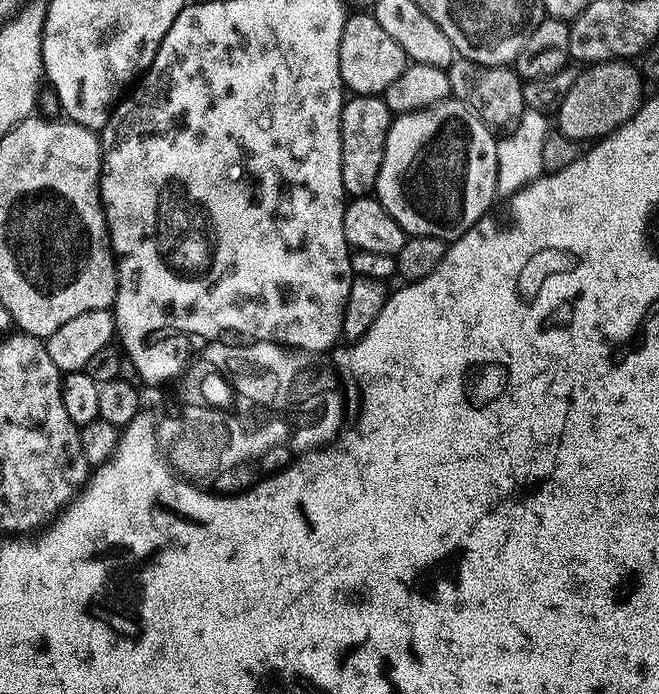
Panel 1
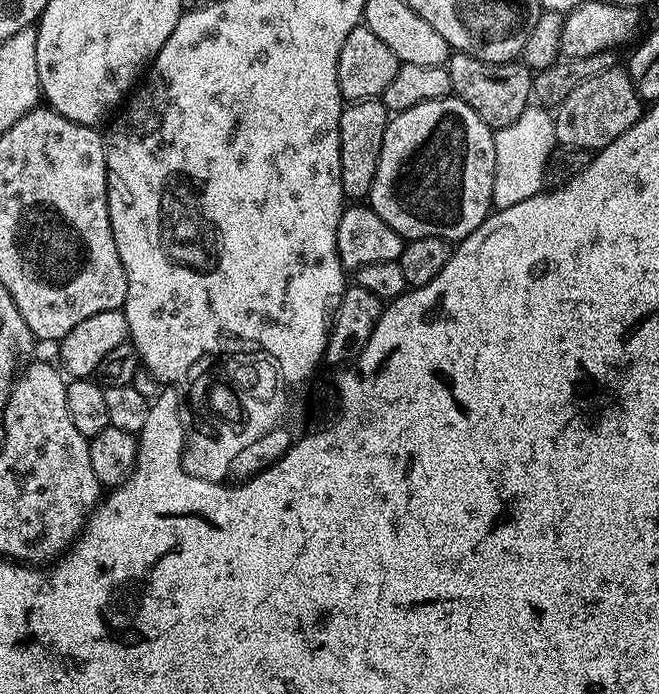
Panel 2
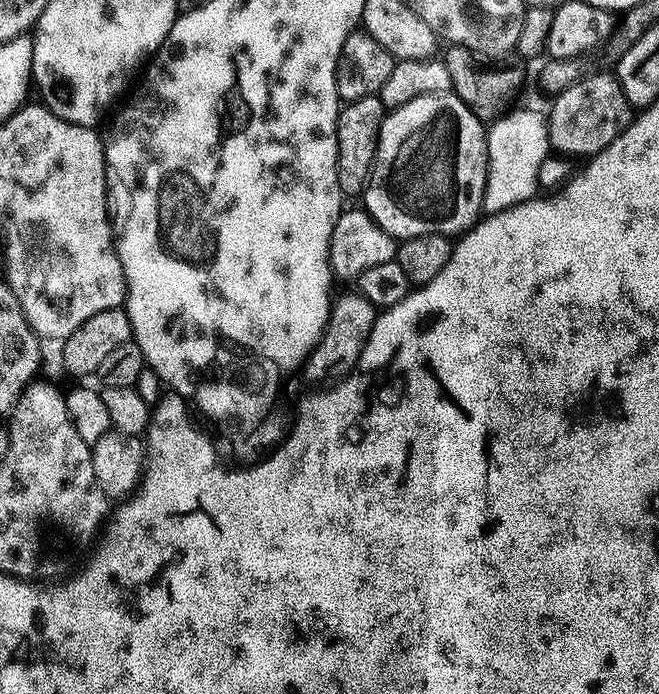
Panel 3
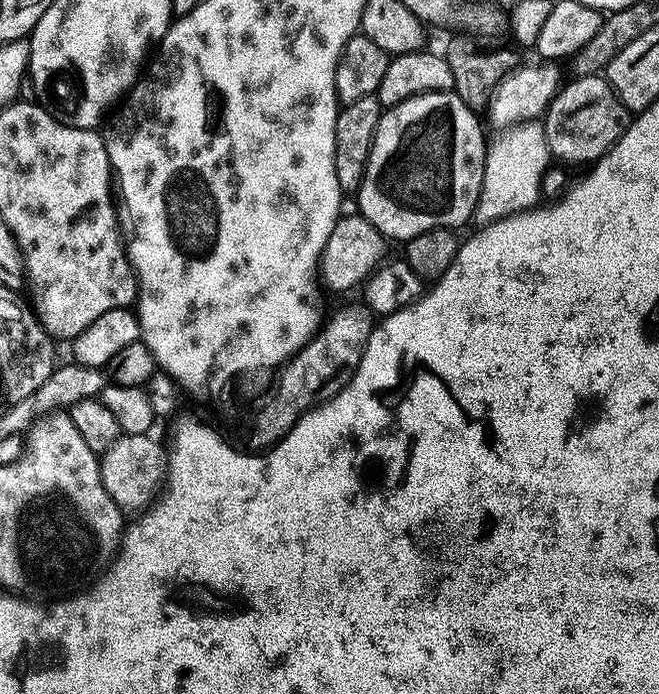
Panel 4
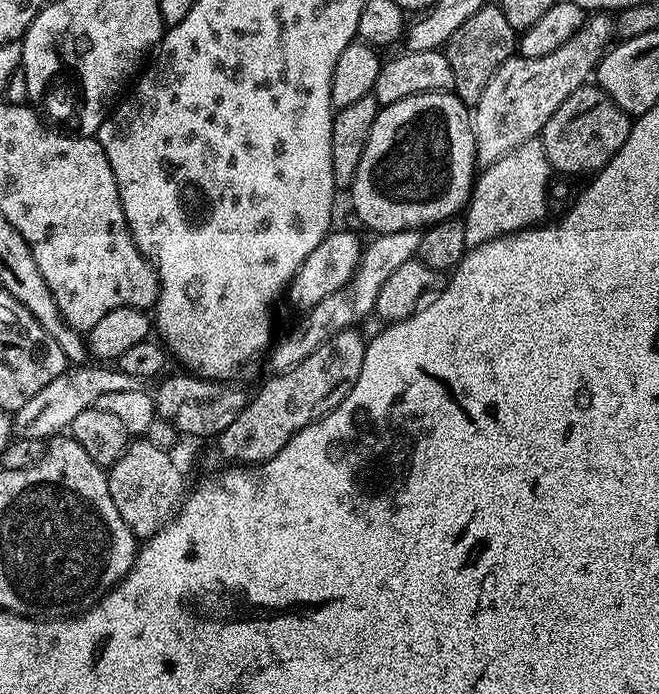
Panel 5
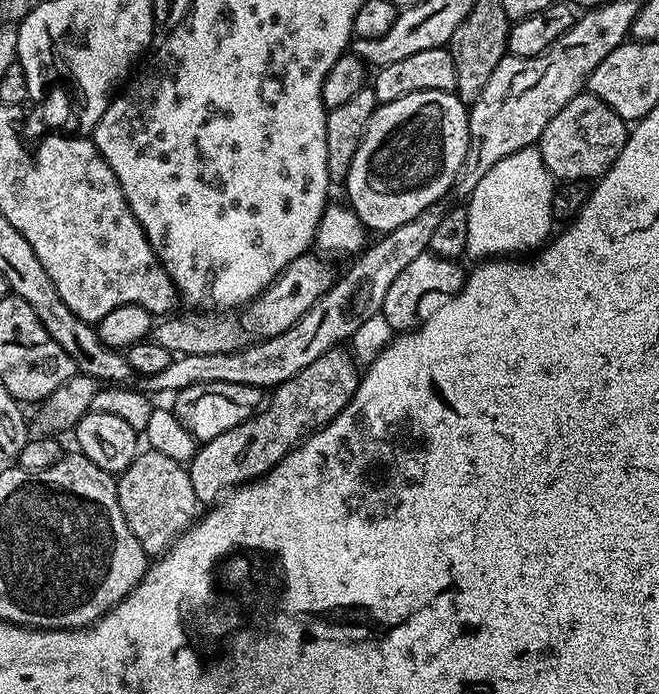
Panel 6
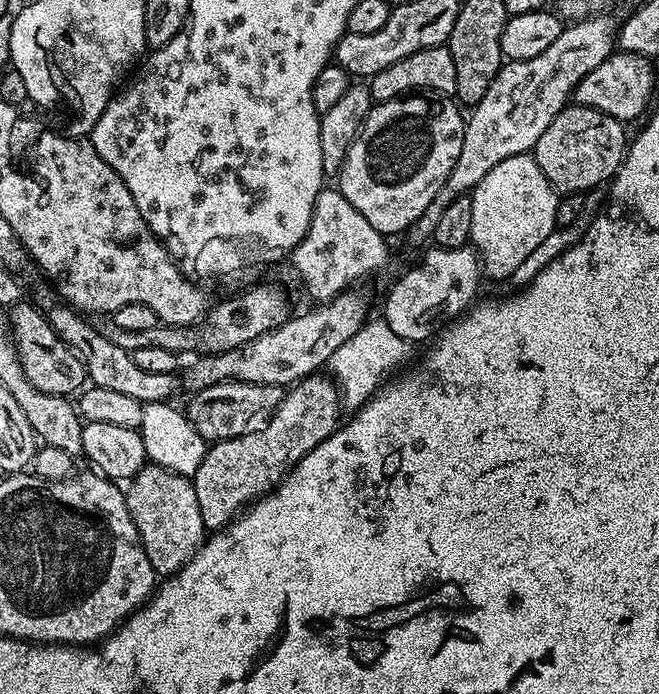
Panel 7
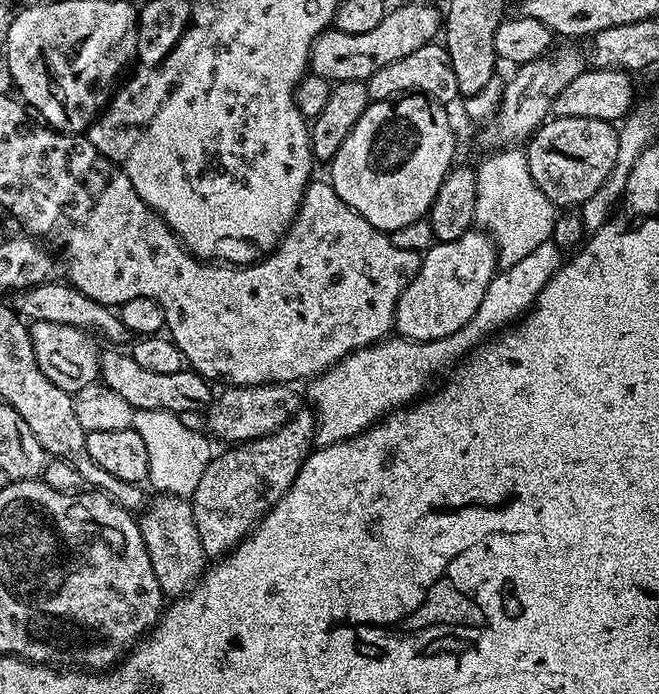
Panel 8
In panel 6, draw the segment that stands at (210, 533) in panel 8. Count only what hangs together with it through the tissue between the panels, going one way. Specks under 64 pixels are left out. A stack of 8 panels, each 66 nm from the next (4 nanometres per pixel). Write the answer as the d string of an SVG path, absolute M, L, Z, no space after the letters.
M347 347L331 348L322 358L310 362L306 370L298 370L294 378L275 388L256 415L234 426L234 430L218 434L218 438L203 441L186 465L199 503L215 505L240 485L259 480L301 440L329 424L347 406L360 384L361 375L356 367L357 361Z

